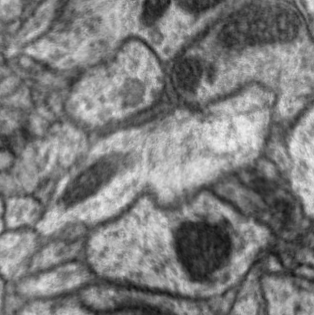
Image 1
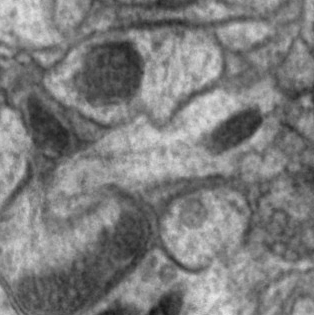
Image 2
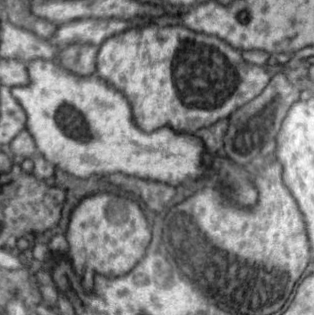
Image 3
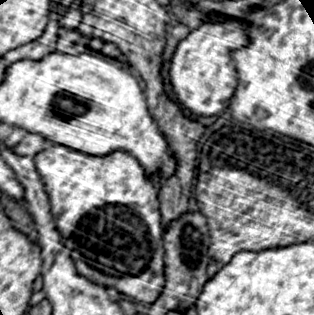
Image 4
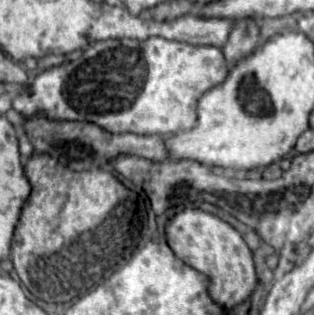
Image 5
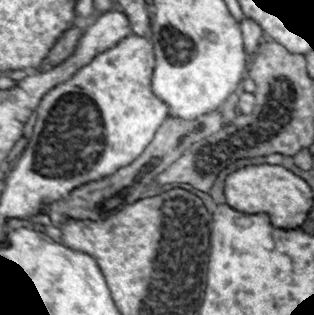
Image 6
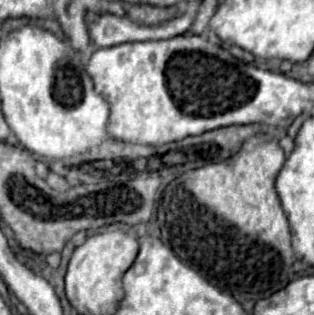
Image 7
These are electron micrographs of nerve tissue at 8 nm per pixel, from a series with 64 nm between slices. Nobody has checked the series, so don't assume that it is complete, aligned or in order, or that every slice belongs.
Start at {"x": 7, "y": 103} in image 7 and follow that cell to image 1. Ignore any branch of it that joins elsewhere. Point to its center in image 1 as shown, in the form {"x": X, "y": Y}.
{"x": 175, "y": 150}

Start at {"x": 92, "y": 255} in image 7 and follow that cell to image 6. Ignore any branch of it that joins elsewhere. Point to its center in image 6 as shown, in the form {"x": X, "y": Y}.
{"x": 287, "y": 201}

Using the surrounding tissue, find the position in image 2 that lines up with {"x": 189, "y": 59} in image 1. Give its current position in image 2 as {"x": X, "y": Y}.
{"x": 127, "y": 254}

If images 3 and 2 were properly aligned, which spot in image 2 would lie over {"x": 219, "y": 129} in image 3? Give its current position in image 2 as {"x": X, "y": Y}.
{"x": 90, "y": 130}

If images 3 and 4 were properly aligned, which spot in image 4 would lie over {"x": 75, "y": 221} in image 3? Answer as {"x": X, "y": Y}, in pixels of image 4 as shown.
{"x": 168, "y": 56}

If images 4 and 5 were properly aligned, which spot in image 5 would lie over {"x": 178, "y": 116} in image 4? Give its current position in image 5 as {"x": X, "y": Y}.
{"x": 175, "y": 192}

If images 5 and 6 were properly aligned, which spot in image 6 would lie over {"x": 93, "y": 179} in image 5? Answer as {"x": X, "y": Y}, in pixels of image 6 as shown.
{"x": 127, "y": 218}

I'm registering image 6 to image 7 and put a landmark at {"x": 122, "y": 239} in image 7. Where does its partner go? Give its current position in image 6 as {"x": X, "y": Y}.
{"x": 237, "y": 188}

